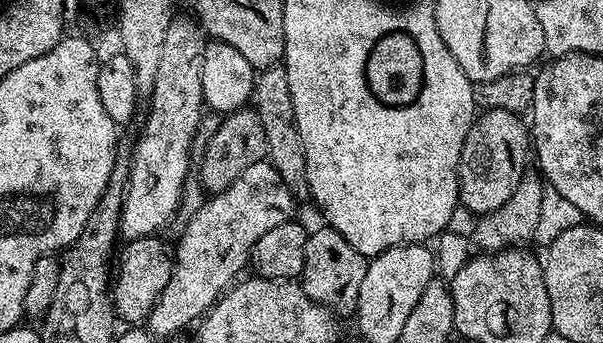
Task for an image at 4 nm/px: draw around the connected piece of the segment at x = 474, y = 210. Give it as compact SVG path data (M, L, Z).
M504 109L482 111L468 129L468 137L464 137L458 162L458 201L474 217L500 209L527 174L526 158L532 155L532 135L522 119L521 114Z

